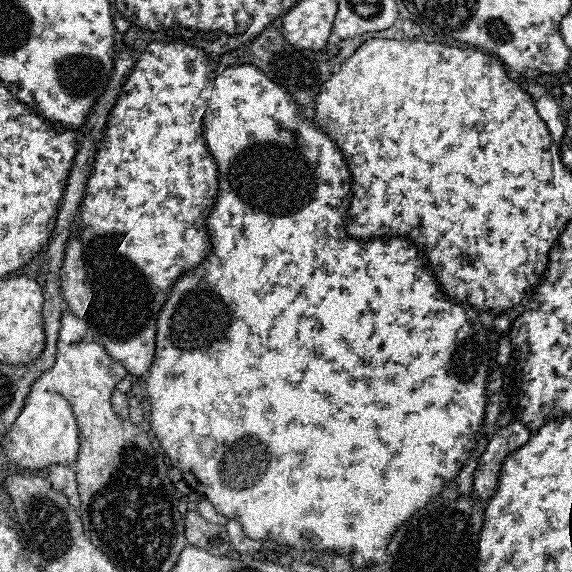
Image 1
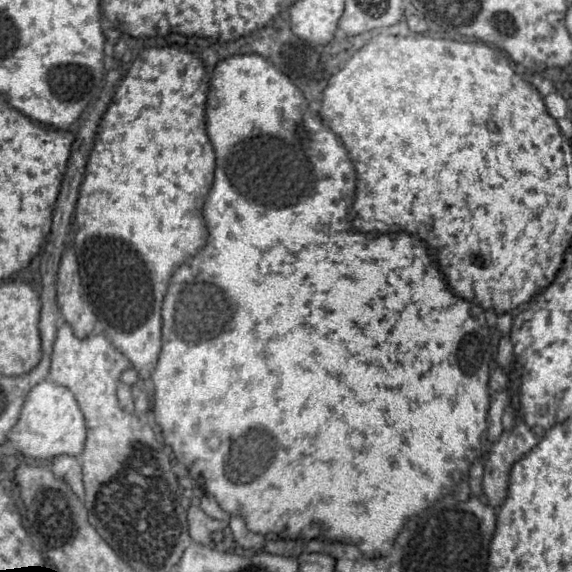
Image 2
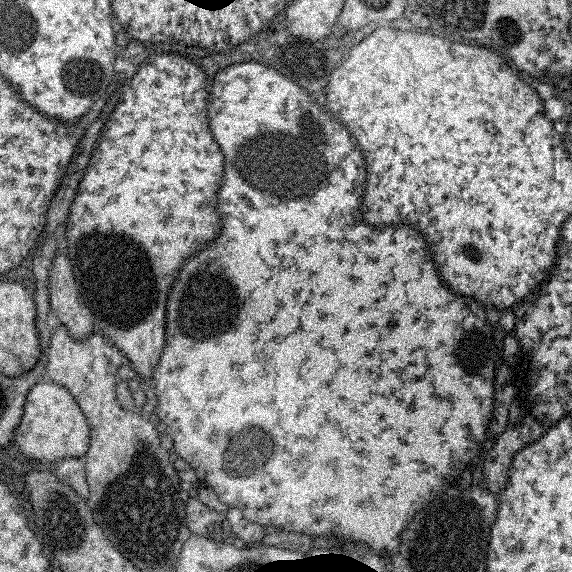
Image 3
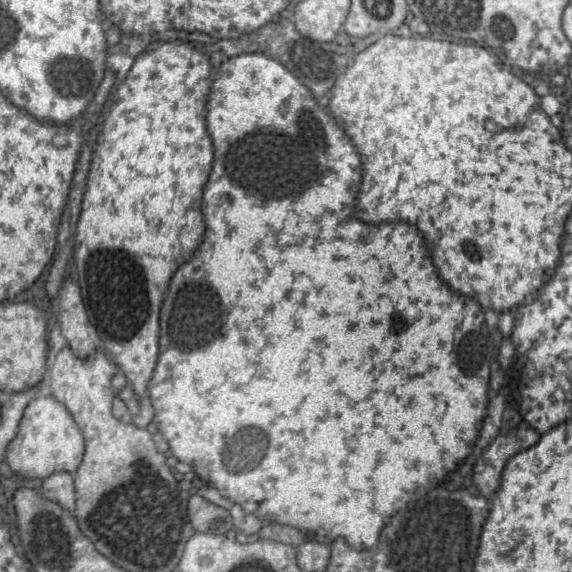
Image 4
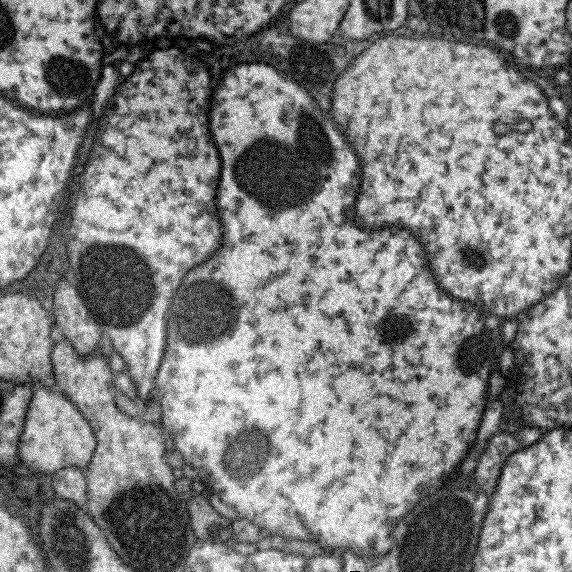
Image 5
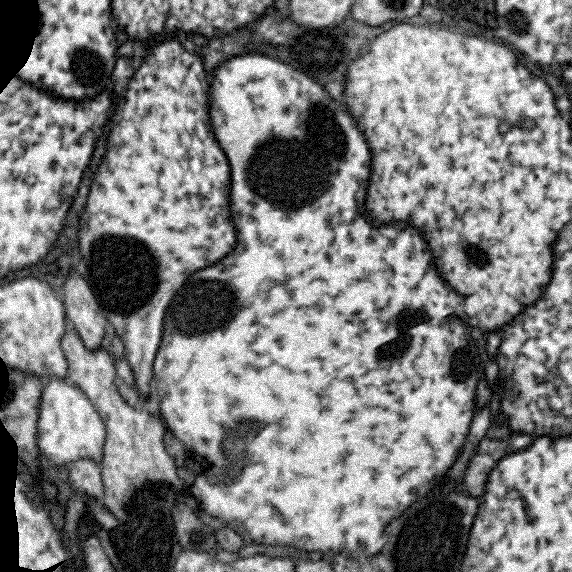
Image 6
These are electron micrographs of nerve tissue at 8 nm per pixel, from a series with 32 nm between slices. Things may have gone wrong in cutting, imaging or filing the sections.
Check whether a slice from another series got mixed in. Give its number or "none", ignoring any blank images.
none

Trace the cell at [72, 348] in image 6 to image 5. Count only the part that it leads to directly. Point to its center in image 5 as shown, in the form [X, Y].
[131, 495]

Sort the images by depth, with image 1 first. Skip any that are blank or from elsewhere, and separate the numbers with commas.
1, 2, 3, 4, 5, 6

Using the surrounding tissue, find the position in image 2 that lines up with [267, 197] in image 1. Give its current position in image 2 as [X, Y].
[263, 189]

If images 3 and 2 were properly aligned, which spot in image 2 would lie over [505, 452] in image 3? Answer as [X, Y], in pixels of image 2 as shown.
[501, 463]

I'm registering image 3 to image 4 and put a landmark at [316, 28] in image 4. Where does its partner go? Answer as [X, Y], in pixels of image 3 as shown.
[309, 28]

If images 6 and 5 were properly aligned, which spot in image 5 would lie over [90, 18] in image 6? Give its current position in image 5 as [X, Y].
[67, 25]

